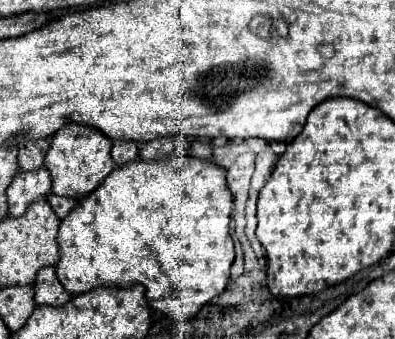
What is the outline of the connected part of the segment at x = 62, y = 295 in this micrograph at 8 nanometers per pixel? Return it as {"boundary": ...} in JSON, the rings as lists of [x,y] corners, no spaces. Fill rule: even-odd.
{"boundary":[[[46,266],[38,272],[34,282],[34,302],[36,304],[48,304],[48,306],[64,306],[72,296],[64,292],[62,284],[58,282],[54,268]]]}

